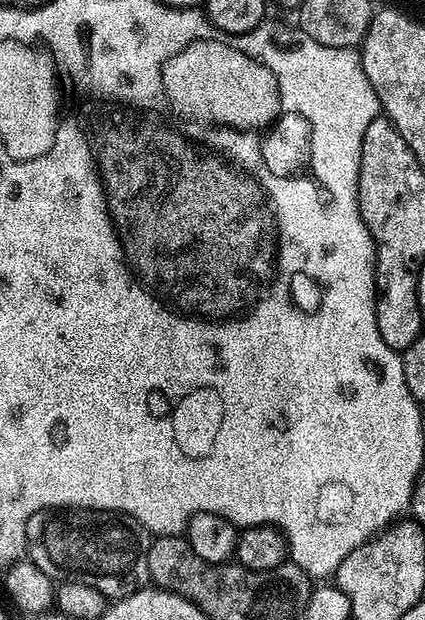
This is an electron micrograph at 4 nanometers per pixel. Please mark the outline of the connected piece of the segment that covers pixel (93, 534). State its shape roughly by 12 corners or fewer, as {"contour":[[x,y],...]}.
{"contour":[[44,509],[27,557],[106,599],[150,584],[150,534],[99,509]]}

